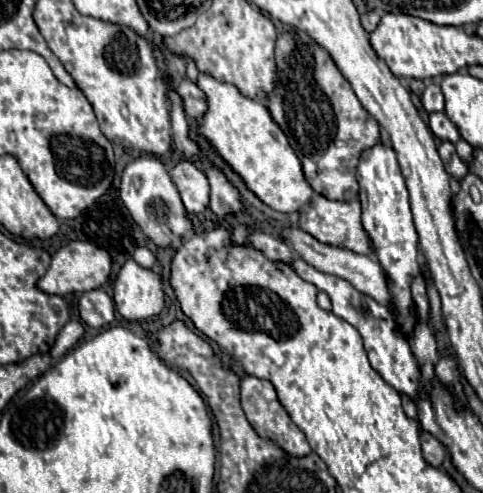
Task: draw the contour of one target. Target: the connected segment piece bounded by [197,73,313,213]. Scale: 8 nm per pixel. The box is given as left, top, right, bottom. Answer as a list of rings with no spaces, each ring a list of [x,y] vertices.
[[[199,73],[197,85],[207,95],[209,103],[199,133],[213,143],[217,153],[243,177],[247,187],[265,205],[281,213],[295,213],[305,209],[311,203],[313,189],[301,171],[301,161],[289,145],[289,139],[273,121],[267,107],[249,97],[243,97],[235,85],[221,83],[209,73]]]

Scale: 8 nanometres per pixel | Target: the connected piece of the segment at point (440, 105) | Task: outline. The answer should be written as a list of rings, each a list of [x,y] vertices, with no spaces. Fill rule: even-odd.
[[[429,83],[429,85],[427,85],[427,89],[423,91],[421,103],[423,103],[423,107],[425,107],[425,111],[427,111],[427,113],[443,111],[443,109],[445,109],[445,101],[443,101],[441,87],[439,87],[437,83]]]

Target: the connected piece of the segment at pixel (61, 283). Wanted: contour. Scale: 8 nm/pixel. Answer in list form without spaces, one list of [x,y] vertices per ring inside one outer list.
[[[71,241],[53,255],[51,267],[39,279],[39,289],[43,289],[45,293],[55,293],[55,295],[67,295],[73,291],[91,291],[107,283],[111,275],[111,267],[113,267],[111,255],[105,249],[89,241]]]

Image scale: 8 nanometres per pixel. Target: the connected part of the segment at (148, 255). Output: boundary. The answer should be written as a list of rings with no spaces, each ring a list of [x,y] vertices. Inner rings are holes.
[[[139,247],[139,249],[135,249],[133,259],[135,259],[141,267],[145,267],[145,269],[151,269],[151,267],[155,265],[155,255],[153,255],[147,247]]]

